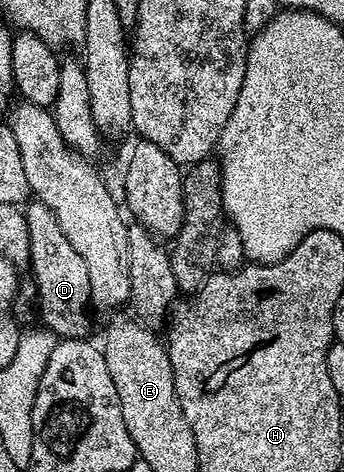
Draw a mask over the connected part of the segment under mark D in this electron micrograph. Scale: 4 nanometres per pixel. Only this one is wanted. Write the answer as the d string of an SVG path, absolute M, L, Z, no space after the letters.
M33 200L24 207L27 228L30 230L30 260L32 284L36 290L36 309L44 329L52 330L61 338L85 338L89 330L89 277L83 256L71 248L71 240L63 236L63 228L44 202Z

